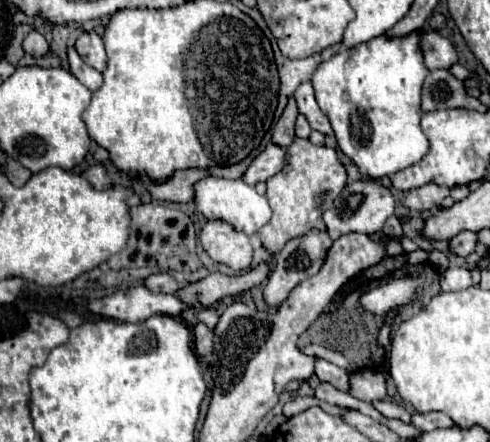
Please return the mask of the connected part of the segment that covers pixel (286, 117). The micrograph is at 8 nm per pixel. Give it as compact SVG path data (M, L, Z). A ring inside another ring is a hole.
M290 98L282 116L280 116L280 120L274 126L274 132L272 132L272 142L278 144L280 148L288 148L292 144L296 116L298 116L298 106L296 106L296 100Z

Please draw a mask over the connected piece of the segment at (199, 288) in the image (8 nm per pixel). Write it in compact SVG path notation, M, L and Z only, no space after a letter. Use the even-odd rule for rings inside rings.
M262 262L256 268L252 268L250 272L238 274L238 276L226 276L222 272L212 272L204 280L182 288L176 296L190 306L194 306L196 302L200 302L204 306L212 306L214 302L218 302L224 296L236 296L240 292L246 292L246 290L262 284L268 278L268 274L270 274L268 262Z

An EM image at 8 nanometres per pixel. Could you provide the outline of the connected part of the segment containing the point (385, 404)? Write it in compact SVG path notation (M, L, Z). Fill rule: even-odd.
M374 400L372 406L378 412L382 412L386 418L400 418L400 420L404 420L404 422L410 424L410 412L404 406L400 406L400 404L394 404L390 400Z

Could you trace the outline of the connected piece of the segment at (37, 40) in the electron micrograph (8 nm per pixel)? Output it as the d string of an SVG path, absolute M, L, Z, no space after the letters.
M32 30L26 40L24 40L24 52L34 56L34 58L40 58L40 56L46 56L48 54L48 42L44 40L44 36L36 30Z

